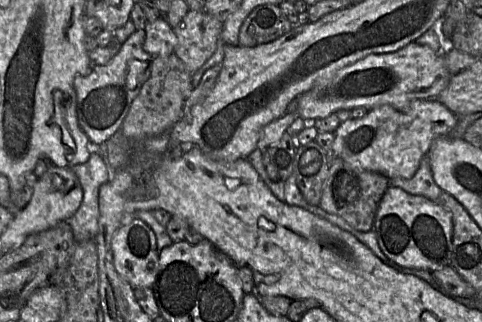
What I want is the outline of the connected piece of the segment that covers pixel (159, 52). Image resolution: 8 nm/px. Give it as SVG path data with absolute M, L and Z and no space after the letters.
M164 16L153 22L147 21L144 31L143 49L151 56L166 56L174 53L178 37Z

